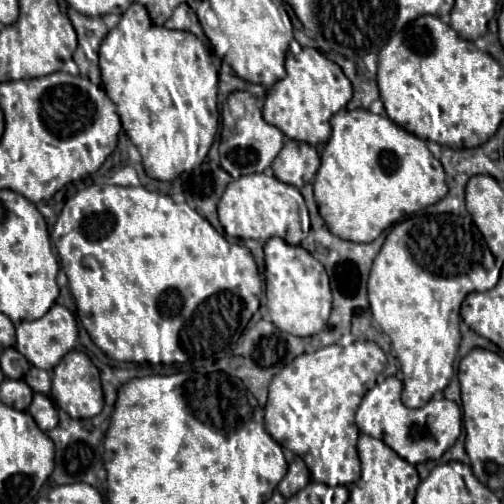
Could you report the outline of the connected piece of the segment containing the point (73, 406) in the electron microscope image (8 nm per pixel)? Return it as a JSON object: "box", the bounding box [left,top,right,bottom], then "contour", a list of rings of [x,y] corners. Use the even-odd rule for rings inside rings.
{"box":[50,351,104,419],"contour":[[[70,351],[70,353],[66,353],[62,357],[62,361],[54,367],[50,397],[72,419],[88,419],[88,417],[94,417],[94,415],[98,415],[102,411],[104,395],[102,395],[100,375],[98,375],[98,369],[92,365],[92,361],[90,361],[90,357],[86,353]]]}

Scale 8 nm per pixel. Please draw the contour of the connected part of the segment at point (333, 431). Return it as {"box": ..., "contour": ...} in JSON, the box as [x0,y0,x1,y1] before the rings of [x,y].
{"box":[264,341,386,487],"contour":[[[354,341],[348,347],[328,345],[314,353],[298,355],[292,363],[288,363],[278,375],[274,375],[270,383],[270,393],[266,401],[264,427],[282,447],[294,451],[304,459],[312,477],[330,487],[336,485],[352,485],[360,475],[360,459],[356,451],[358,427],[354,423],[354,413],[362,397],[376,385],[376,380],[386,367],[386,355],[374,341]]]}

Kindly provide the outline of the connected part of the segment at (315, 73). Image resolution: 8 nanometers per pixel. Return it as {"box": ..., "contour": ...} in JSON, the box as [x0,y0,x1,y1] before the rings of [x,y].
{"box":[262,47,352,145],"contour":[[[304,47],[298,55],[286,55],[286,77],[274,83],[268,91],[262,117],[290,139],[304,141],[308,145],[318,145],[328,141],[332,133],[328,121],[334,113],[346,107],[350,97],[352,85],[342,73],[342,69],[318,49]]]}

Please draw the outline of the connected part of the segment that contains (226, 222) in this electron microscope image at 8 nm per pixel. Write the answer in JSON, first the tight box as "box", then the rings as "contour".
{"box":[218,169,310,245],"contour":[[[269,169],[266,173],[244,175],[242,179],[232,181],[218,203],[220,223],[230,237],[256,241],[282,237],[290,245],[300,245],[300,241],[310,231],[310,217],[305,200],[296,187],[278,181],[271,174]]]}

